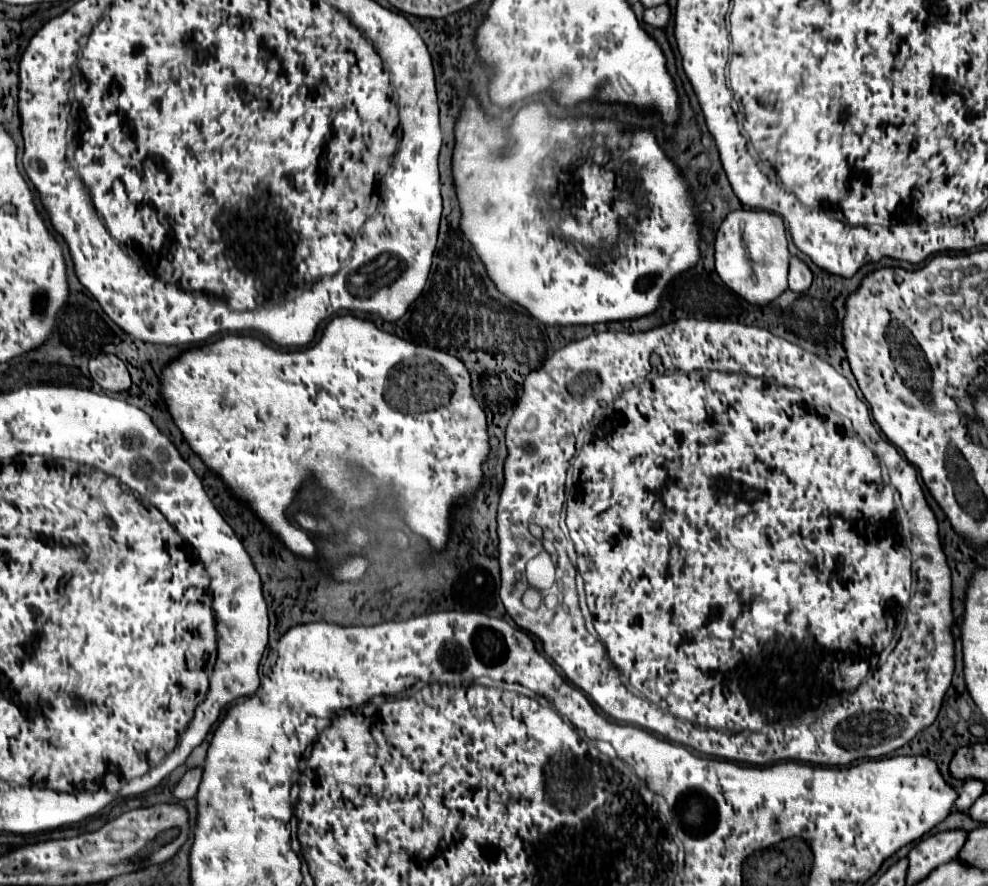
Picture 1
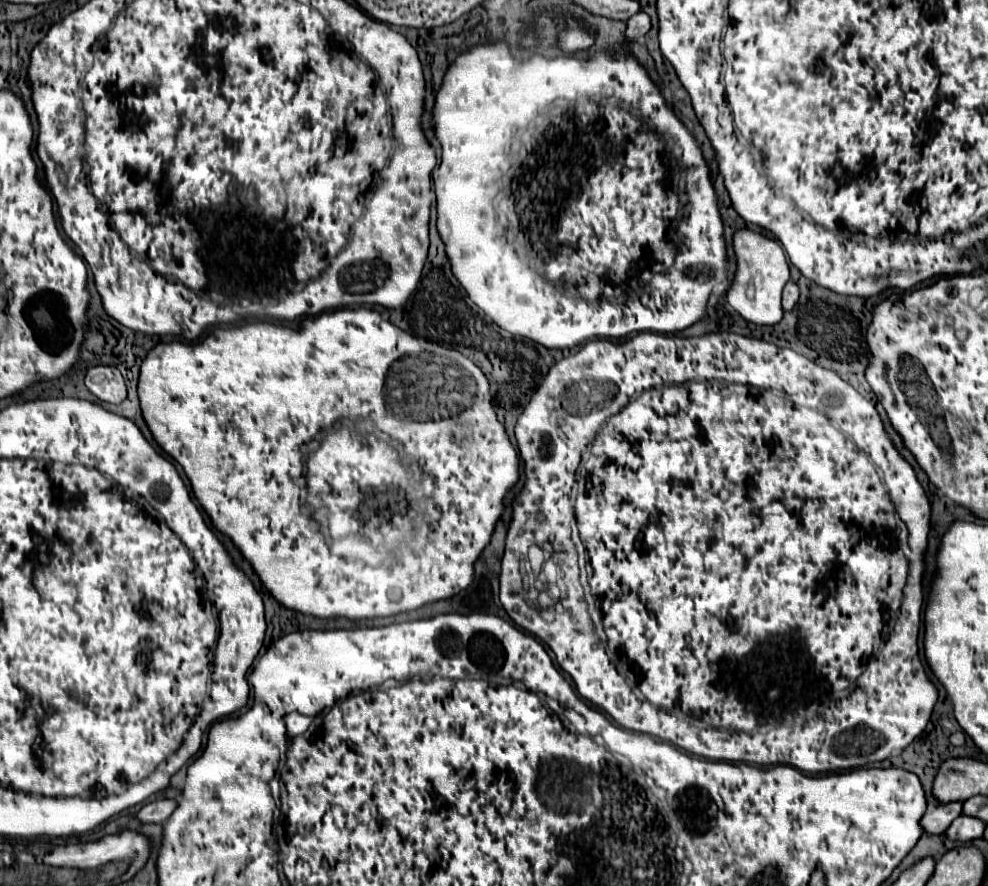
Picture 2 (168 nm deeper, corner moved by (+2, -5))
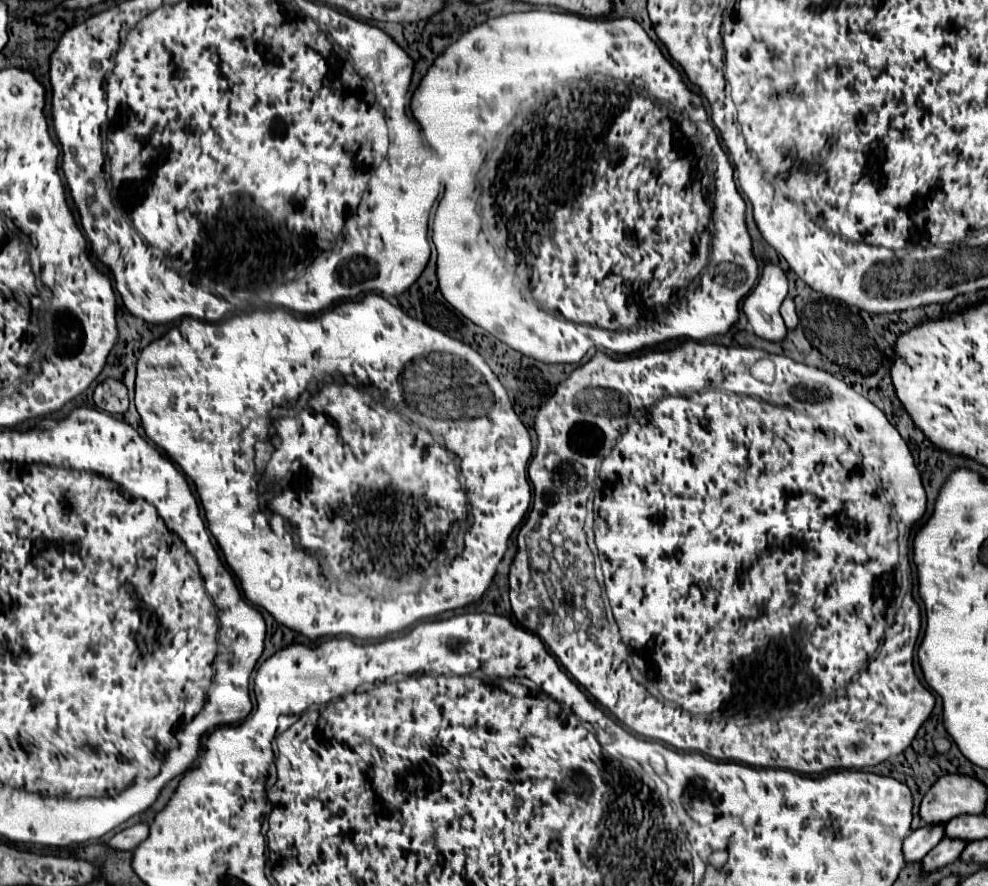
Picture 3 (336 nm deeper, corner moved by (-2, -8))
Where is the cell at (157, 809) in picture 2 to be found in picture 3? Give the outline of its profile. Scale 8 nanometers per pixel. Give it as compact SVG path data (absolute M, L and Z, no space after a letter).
M139 821L123 831L119 831L115 837L111 837L109 845L115 847L115 849L121 849L121 851L131 851L135 849L143 839L147 839L149 835L149 823L145 821Z

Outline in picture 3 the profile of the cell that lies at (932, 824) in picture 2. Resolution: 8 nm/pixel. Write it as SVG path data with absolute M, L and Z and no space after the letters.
M923 823L921 827L917 827L915 831L911 831L909 837L905 837L903 841L903 853L907 863L913 861L921 861L941 839L945 837L945 823Z

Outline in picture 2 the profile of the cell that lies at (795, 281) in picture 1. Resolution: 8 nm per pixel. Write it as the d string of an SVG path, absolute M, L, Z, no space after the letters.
M787 282L787 286L783 288L783 300L781 300L783 310L793 310L797 300L799 300L799 288L793 282Z

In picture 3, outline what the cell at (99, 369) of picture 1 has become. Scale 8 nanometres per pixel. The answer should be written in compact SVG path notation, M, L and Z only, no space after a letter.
M105 379L101 381L93 391L93 401L99 409L105 409L107 413L125 413L129 407L129 393L123 381L119 379Z

